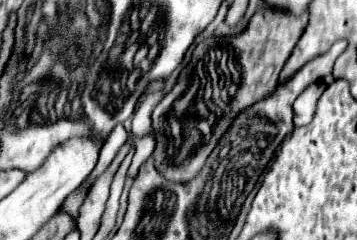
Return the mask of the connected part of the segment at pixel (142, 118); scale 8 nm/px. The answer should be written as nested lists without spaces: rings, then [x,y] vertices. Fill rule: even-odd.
[[[156,91],[152,95],[148,95],[142,105],[135,110],[132,120],[131,134],[134,138],[141,138],[145,136],[152,128],[151,114],[154,105],[164,97],[162,91]]]

